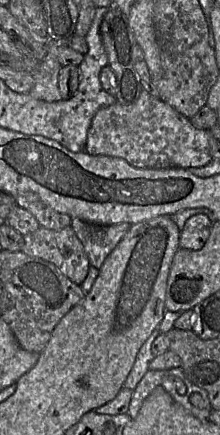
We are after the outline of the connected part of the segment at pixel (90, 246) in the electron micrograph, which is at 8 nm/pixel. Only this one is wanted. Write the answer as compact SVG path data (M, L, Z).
M72 218L70 226L82 243L90 266L99 270L132 225L95 225L79 218Z

